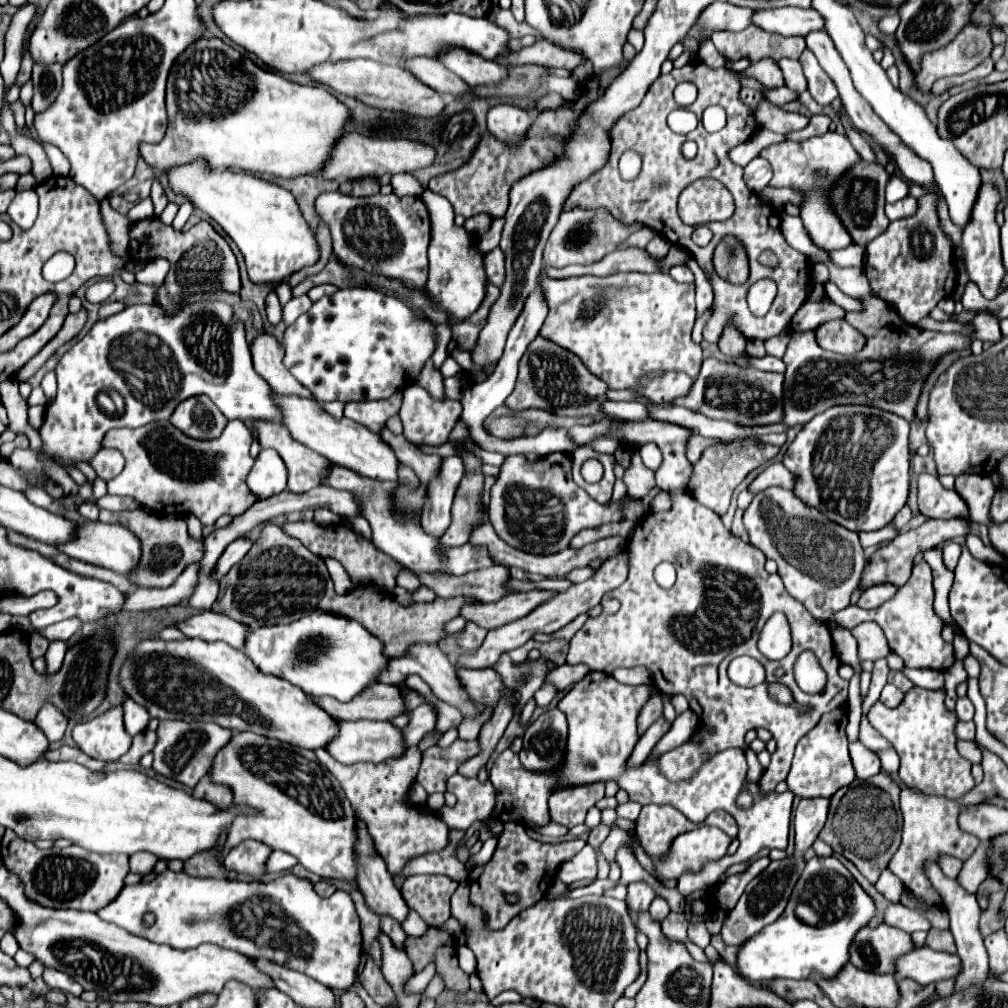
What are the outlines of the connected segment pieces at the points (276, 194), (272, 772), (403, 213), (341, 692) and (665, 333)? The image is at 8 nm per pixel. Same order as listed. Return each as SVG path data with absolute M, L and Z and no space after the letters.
M202 160L168 172L174 192L184 194L190 202L216 220L222 230L236 242L242 252L252 282L280 284L294 272L314 266L320 260L320 246L304 220L294 196L274 182L266 182L248 172L210 170Z
M238 732L228 746L216 754L212 780L228 784L236 804L248 804L256 810L252 818L236 818L224 844L226 854L242 840L252 838L264 842L272 850L292 854L306 870L324 880L346 880L352 886L356 884L360 866L354 848L358 818L336 778L318 762L312 750L252 732Z
M322 192L314 206L320 218L330 226L334 254L344 264L358 266L366 272L400 278L412 288L424 286L424 282L428 280L430 218L420 198L398 198L396 194L354 198L340 192Z
M316 610L292 624L286 626L260 626L252 628L246 640L244 654L262 670L268 674L274 674L278 678L284 678L292 682L294 686L302 688L310 696L332 696L340 702L348 702L356 698L356 694L362 694L364 690L378 684L378 676L388 666L388 656L384 654L384 644L374 634L368 634L364 626L356 620L348 620L344 616L336 616L324 610Z
M620 272L604 278L546 278L544 296L550 312L540 334L580 356L588 370L612 390L632 390L640 374L684 372L692 380L700 374L704 354L692 340L694 286L678 284L660 272Z

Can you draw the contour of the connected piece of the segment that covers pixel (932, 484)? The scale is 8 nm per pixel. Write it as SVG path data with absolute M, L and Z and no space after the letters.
M922 474L918 478L918 504L920 512L928 518L968 518L968 504L956 494L956 490L946 490L936 476Z

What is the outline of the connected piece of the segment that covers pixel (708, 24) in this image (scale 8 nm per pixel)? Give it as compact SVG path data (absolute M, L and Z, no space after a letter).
M714 2L710 4L698 22L692 26L692 30L684 38L684 52L680 58L674 60L674 68L682 68L690 62L688 50L696 54L698 42L706 36L710 38L712 32L716 30L730 30L730 32L740 32L748 26L752 26L752 14L754 10L742 8L742 6L730 6L728 2Z

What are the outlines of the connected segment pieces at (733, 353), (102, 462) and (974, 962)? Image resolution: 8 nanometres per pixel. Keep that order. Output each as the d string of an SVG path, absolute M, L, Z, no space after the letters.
M726 326L726 328L724 328L724 334L720 336L718 346L720 346L720 350L722 350L726 356L730 356L730 358L734 360L734 358L738 358L738 356L744 352L744 348L746 348L746 338L744 338L744 334L740 334L738 328Z
M102 448L96 458L92 458L90 462L94 466L94 470L98 472L98 478L102 480L112 480L116 478L122 470L124 470L124 456L120 454L120 450L108 450L108 448Z
M926 862L926 864L924 864L924 874L926 874L926 878L930 878L932 886L938 890L938 894L940 894L940 898L942 898L942 906L944 906L946 912L950 914L950 932L952 932L952 936L954 936L954 940L956 940L958 956L962 958L962 964L964 964L962 972L956 976L954 992L964 992L964 990L982 986L990 976L988 976L988 954L986 954L982 936L980 936L980 932L978 932L980 906L978 906L976 894L966 892L954 878L948 878L936 862Z

